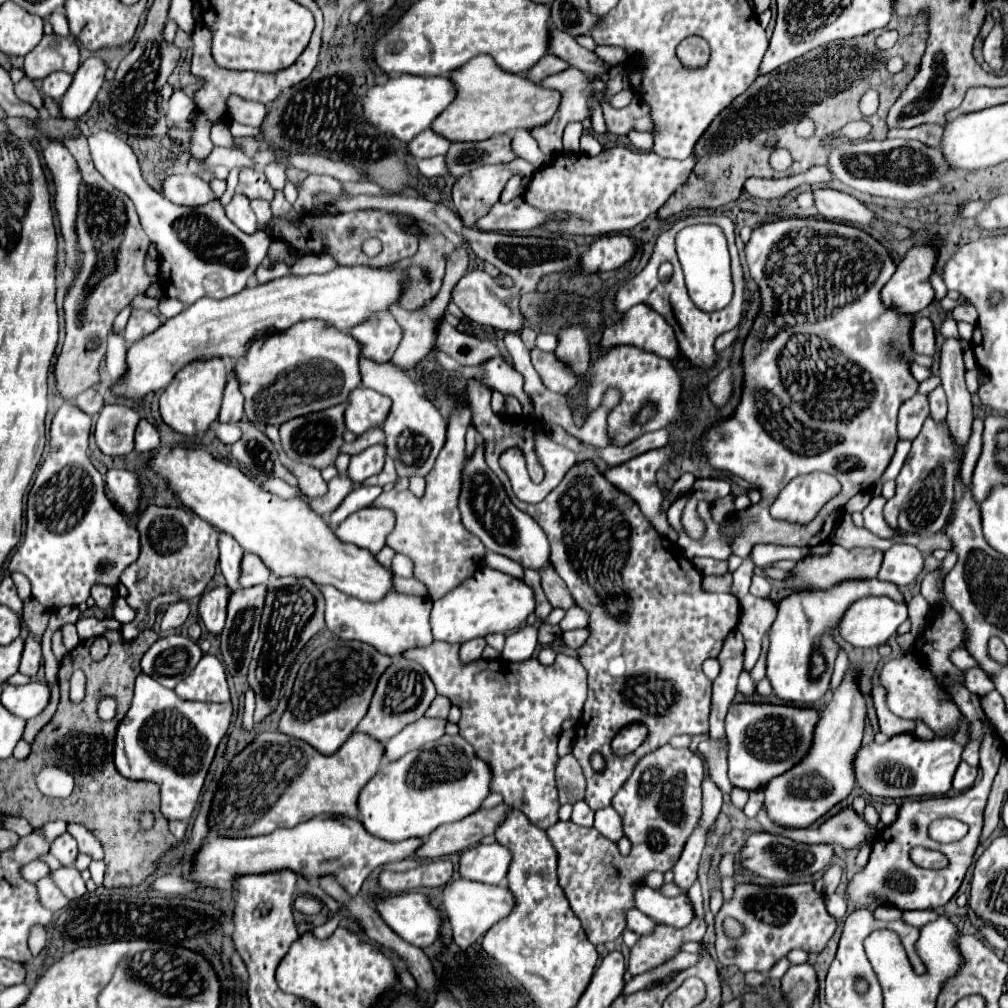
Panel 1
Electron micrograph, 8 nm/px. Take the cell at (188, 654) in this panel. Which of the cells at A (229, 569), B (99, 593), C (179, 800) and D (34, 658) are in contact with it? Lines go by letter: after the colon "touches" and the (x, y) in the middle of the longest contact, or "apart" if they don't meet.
A: apart
B: apart
C: touches (157, 680)
D: apart

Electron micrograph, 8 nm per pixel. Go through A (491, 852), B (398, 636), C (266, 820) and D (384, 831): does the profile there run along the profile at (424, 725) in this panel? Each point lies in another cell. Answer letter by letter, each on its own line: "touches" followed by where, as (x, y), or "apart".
A: apart
B: apart
C: touches (383, 752)
D: touches (414, 749)

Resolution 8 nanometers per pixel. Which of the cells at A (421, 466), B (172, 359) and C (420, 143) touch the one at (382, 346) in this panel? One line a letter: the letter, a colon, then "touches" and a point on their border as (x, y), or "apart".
A: touches (373, 359)
B: touches (369, 318)
C: apart

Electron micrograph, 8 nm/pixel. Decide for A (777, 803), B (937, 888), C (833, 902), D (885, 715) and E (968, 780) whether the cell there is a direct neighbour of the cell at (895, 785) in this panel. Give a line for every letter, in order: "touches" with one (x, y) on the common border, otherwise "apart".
A: touches (852, 765)
B: touches (928, 797)
C: apart
D: touches (901, 733)
E: touches (954, 774)

